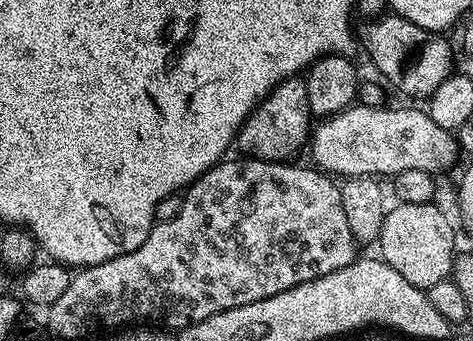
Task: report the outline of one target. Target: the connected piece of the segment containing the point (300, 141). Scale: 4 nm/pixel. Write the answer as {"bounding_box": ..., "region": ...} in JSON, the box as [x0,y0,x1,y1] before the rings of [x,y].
{"bounding_box":[235,76,314,162],"region":[[[293,76],[282,80],[257,104],[236,134],[235,149],[241,155],[261,158],[267,162],[288,162],[300,149],[305,149],[314,126],[314,115],[310,108],[308,83],[303,77]]]}

